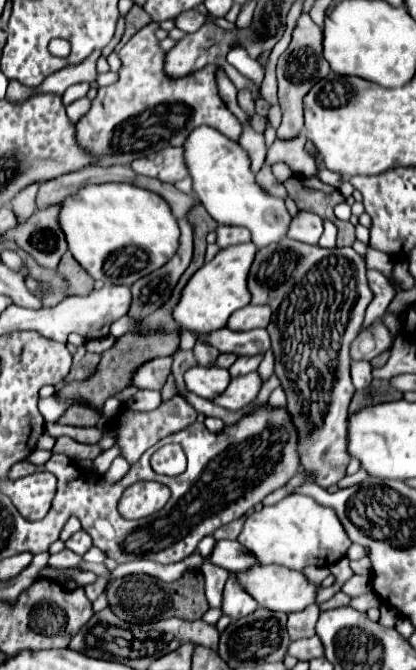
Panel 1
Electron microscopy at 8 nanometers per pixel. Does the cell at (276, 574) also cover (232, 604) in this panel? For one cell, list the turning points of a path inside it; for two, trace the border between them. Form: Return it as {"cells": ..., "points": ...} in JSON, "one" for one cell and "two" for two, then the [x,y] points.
{"cells":"two","points":[[234,574],[238,579],[239,587],[242,587],[243,591],[246,591],[255,599],[256,604],[259,604],[259,608]]}

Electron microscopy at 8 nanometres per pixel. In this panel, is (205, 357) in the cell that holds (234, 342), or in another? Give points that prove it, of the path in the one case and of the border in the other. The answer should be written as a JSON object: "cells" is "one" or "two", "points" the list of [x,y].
{"cells":"two","points":[[197,341],[203,342],[206,345],[214,347],[217,351],[219,351],[220,354]]}

